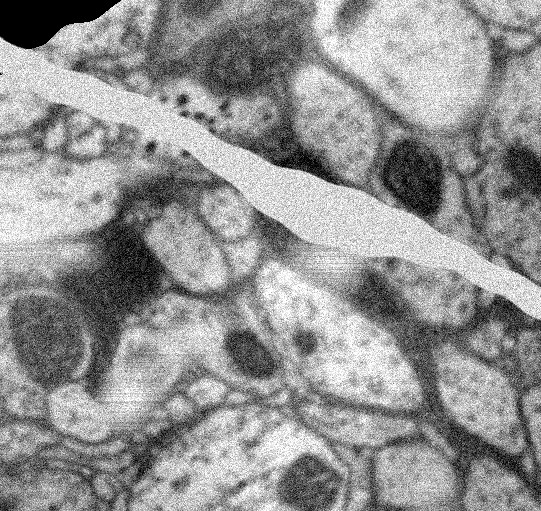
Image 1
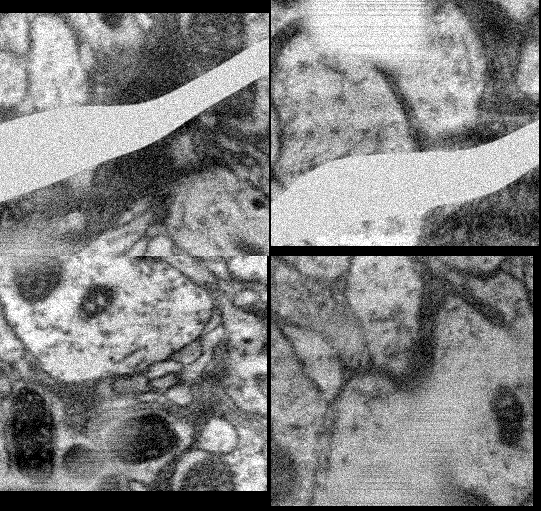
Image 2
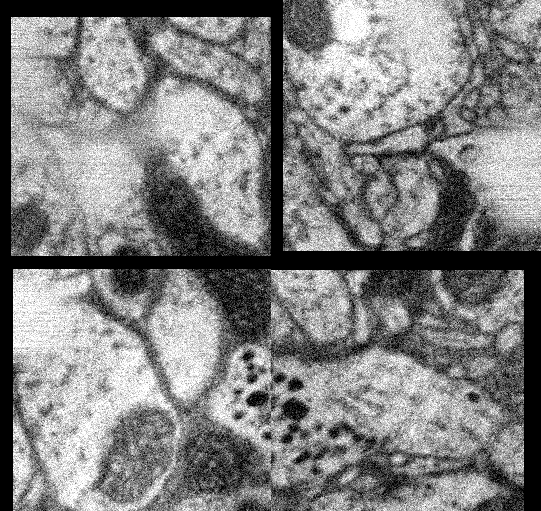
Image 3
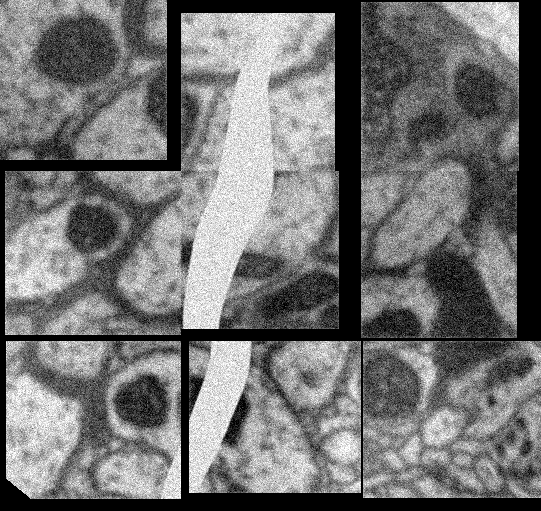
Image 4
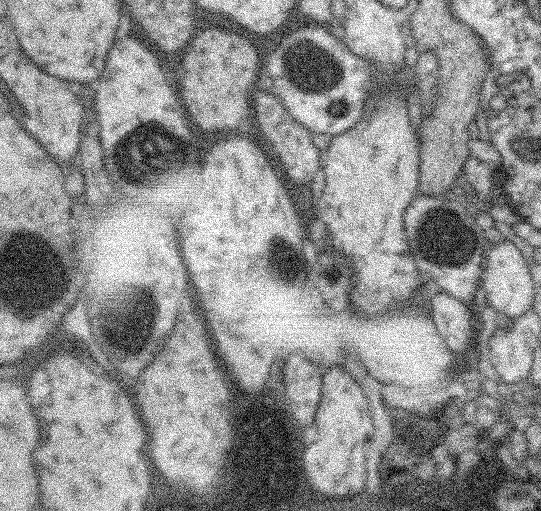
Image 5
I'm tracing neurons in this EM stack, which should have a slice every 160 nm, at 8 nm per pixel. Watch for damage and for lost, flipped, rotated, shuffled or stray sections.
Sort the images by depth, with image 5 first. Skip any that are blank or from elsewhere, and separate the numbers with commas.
5, 4, 2, 1, 3

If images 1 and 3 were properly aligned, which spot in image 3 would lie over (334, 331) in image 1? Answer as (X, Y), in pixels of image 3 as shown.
(226, 200)

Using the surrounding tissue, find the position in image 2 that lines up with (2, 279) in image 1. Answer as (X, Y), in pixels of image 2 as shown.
(242, 130)

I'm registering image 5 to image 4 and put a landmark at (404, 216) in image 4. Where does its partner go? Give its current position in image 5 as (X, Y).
(327, 384)

